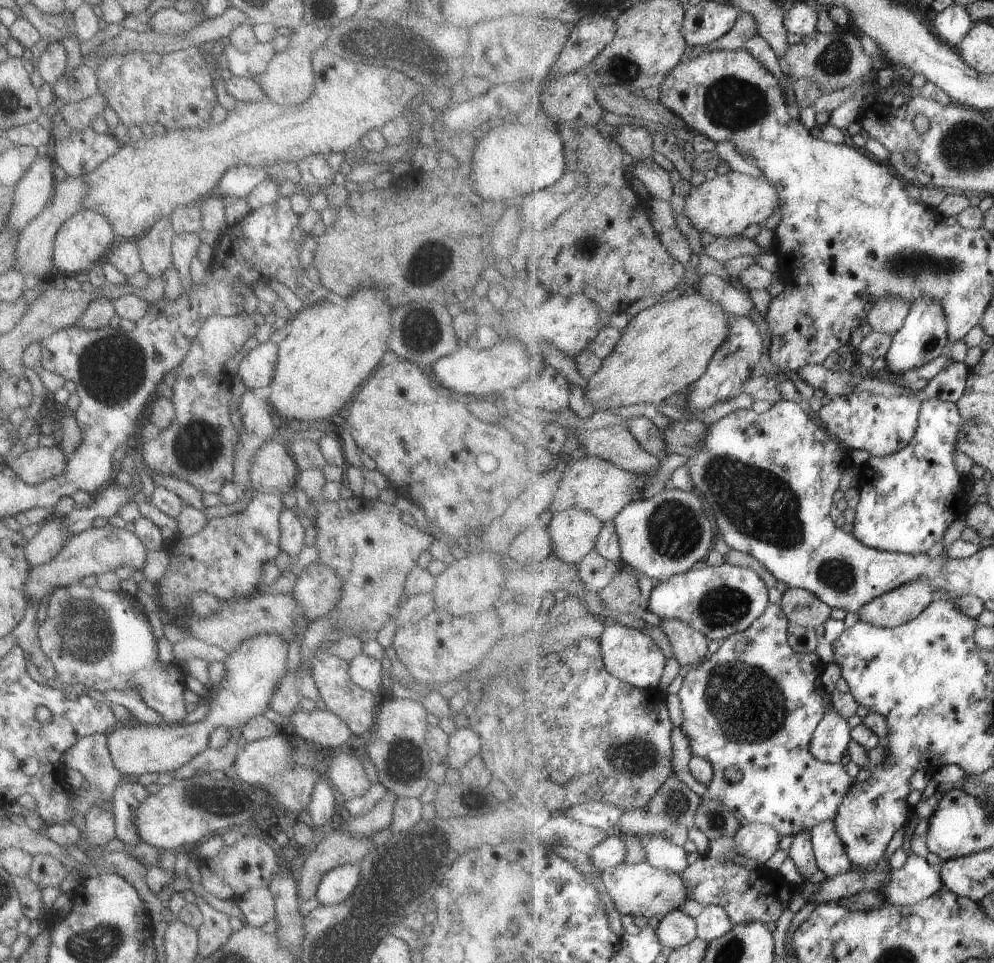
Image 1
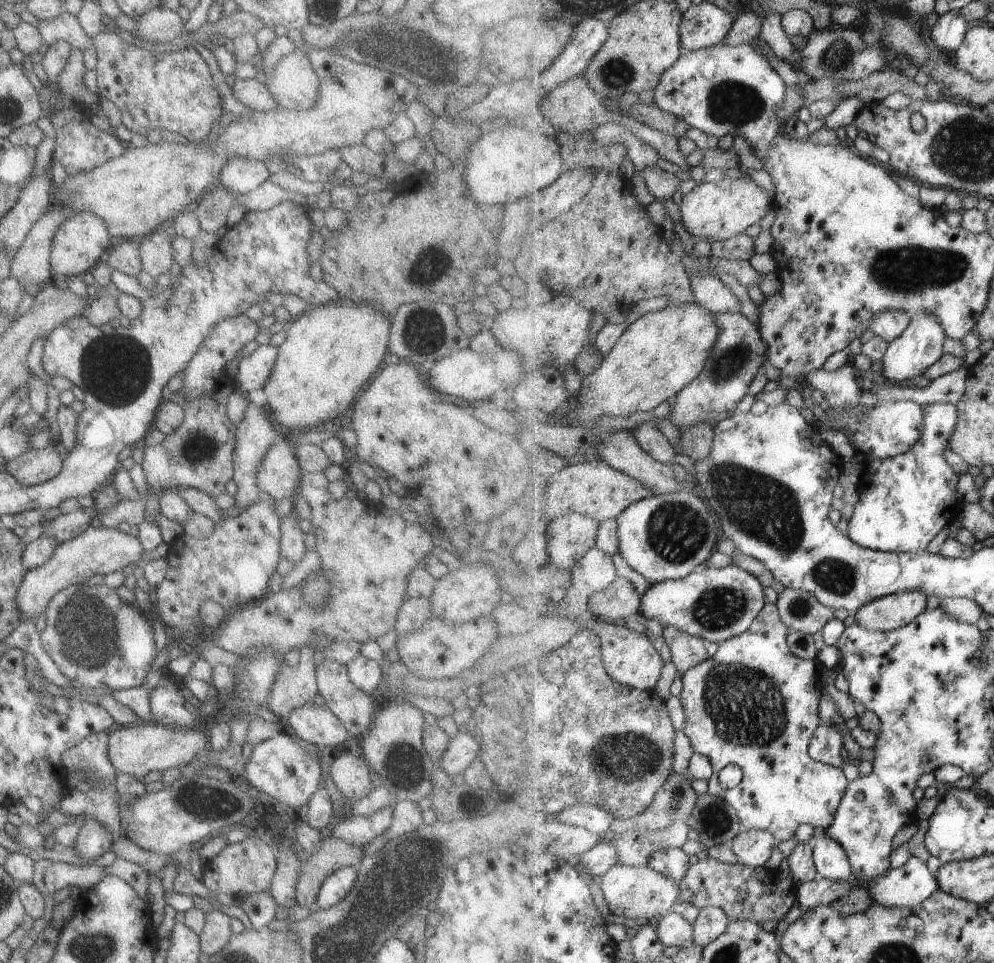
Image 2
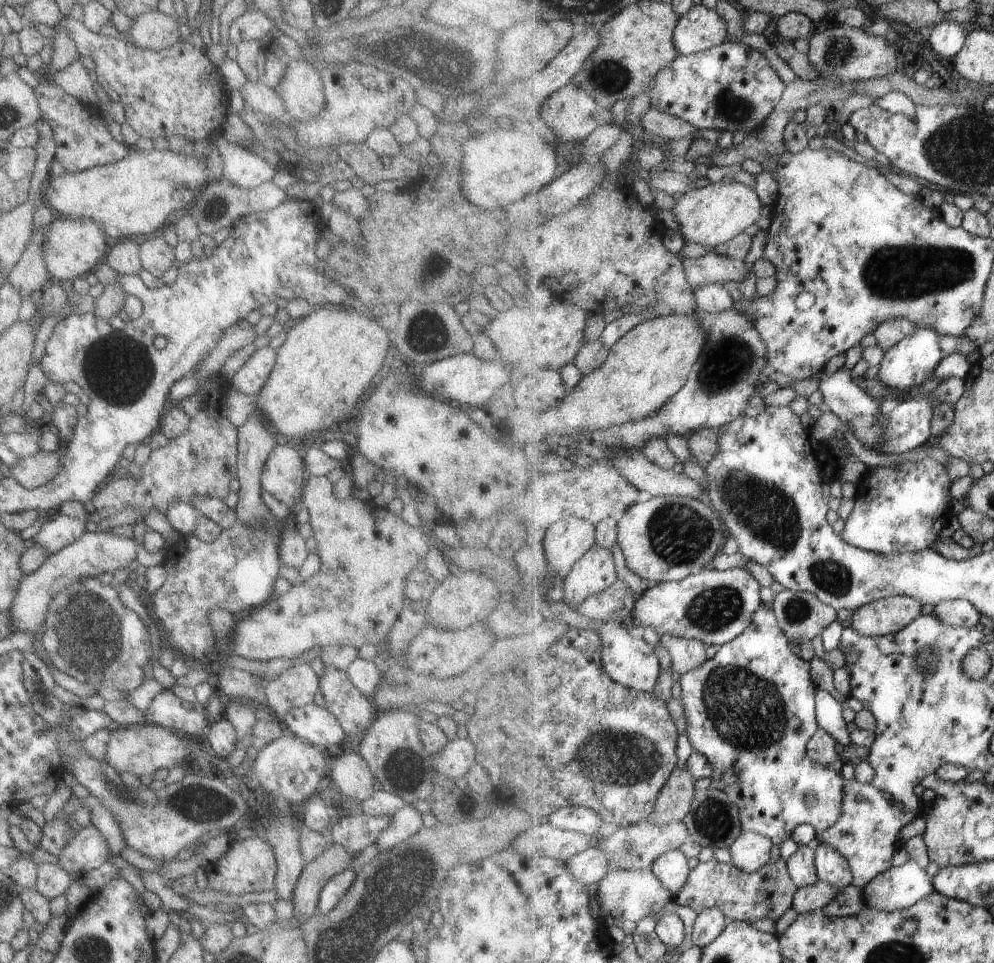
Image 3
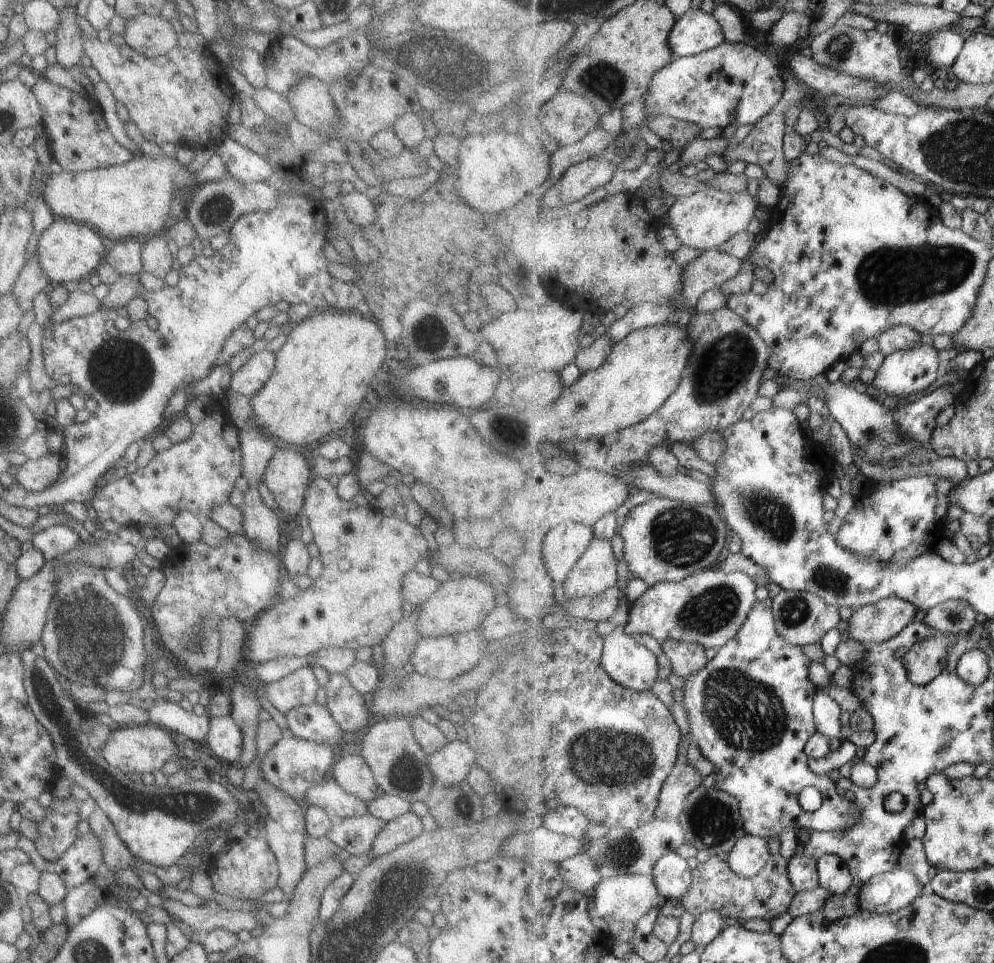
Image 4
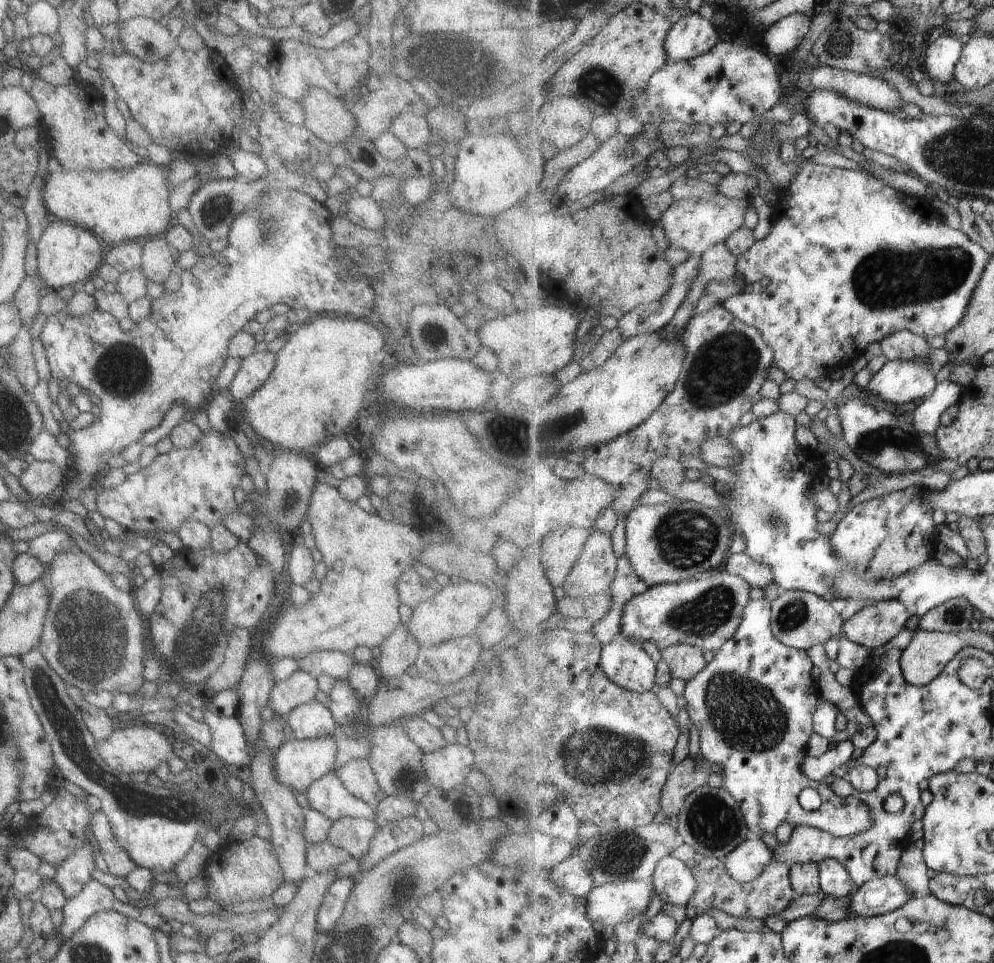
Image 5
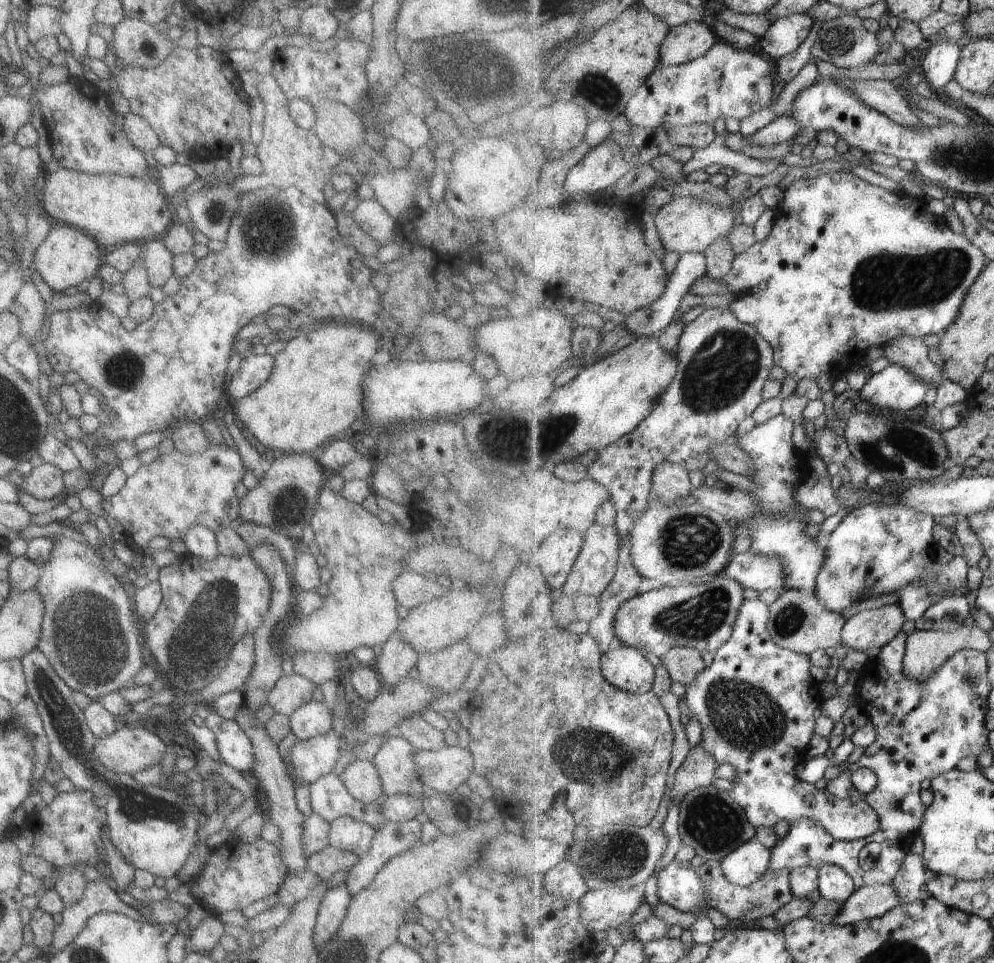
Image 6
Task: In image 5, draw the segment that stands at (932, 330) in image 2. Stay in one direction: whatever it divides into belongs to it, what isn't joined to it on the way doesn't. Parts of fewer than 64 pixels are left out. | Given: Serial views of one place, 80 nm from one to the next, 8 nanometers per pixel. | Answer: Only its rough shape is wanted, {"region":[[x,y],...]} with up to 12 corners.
{"region":[[897,359],[876,372],[866,389],[896,405],[925,398],[939,368]]}

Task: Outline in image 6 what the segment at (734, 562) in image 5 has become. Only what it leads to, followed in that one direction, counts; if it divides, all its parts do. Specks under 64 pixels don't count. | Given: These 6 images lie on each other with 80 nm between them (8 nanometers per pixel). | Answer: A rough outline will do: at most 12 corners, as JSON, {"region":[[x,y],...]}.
{"region":[[748,550],[732,557],[723,574],[756,591],[786,586],[780,556]]}

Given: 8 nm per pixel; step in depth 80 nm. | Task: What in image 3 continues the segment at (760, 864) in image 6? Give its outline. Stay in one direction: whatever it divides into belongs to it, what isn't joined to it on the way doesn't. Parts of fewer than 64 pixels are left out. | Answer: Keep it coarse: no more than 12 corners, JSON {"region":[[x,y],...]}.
{"region":[[744,831],[729,848],[730,862],[757,872],[771,860],[773,843]]}

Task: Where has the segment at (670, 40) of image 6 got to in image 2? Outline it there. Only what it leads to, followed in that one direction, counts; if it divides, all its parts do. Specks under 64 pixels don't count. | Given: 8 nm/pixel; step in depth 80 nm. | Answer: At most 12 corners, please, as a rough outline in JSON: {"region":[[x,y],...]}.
{"region":[[712,2],[692,4],[682,18],[684,52],[709,49],[735,20]]}

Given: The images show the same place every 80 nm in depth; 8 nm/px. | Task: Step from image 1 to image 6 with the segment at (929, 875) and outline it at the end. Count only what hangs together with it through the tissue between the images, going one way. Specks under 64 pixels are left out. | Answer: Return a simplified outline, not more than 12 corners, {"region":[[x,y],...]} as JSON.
{"region":[[892,884],[858,888],[832,923],[879,918],[900,904]]}

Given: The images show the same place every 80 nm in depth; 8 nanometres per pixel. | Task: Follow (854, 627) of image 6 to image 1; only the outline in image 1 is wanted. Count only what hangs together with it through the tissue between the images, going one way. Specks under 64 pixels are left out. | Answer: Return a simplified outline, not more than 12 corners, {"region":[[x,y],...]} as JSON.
{"region":[[919,578],[871,600],[862,622],[896,628],[933,603]]}

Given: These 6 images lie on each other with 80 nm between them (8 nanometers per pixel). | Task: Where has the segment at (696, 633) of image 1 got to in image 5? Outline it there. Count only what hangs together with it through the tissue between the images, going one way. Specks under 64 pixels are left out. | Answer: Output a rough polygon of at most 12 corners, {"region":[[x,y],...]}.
{"region":[[679,643],[662,651],[672,678],[687,682],[708,665],[702,648]]}

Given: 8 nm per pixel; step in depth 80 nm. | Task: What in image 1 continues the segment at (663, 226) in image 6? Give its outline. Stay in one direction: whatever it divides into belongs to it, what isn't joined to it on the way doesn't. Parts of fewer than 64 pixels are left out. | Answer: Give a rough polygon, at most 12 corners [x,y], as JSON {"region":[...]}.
{"region":[[729,171],[685,199],[684,216],[715,238],[764,225],[781,206],[764,175]]}

